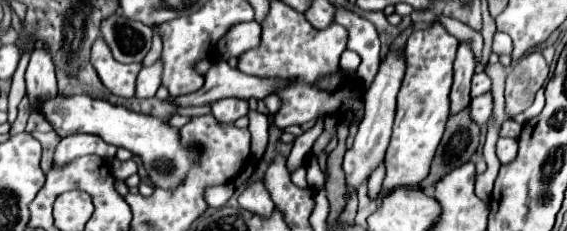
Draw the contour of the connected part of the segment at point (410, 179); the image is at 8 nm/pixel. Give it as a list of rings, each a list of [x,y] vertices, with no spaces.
[[[436,23],[430,29],[414,31],[408,37],[406,47],[408,67],[402,89],[398,93],[394,133],[386,151],[386,177],[382,183],[382,193],[390,193],[398,187],[414,187],[426,179],[450,115],[452,65],[456,59],[458,39],[446,33],[446,29]]]

